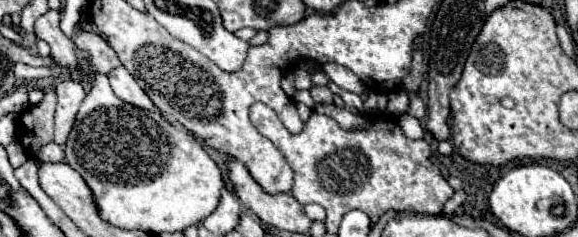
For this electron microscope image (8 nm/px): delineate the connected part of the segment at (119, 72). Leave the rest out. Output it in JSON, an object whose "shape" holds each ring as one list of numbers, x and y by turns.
{"shape":[[124,65,116,67,114,71,110,71,108,79,110,79,110,85,112,85,114,93,120,99,124,99,126,103,132,103,132,105,142,107,142,109,148,109,148,111,154,109,154,105,148,99,148,95,140,89,140,85,134,81,134,77,128,73,128,69]]}

